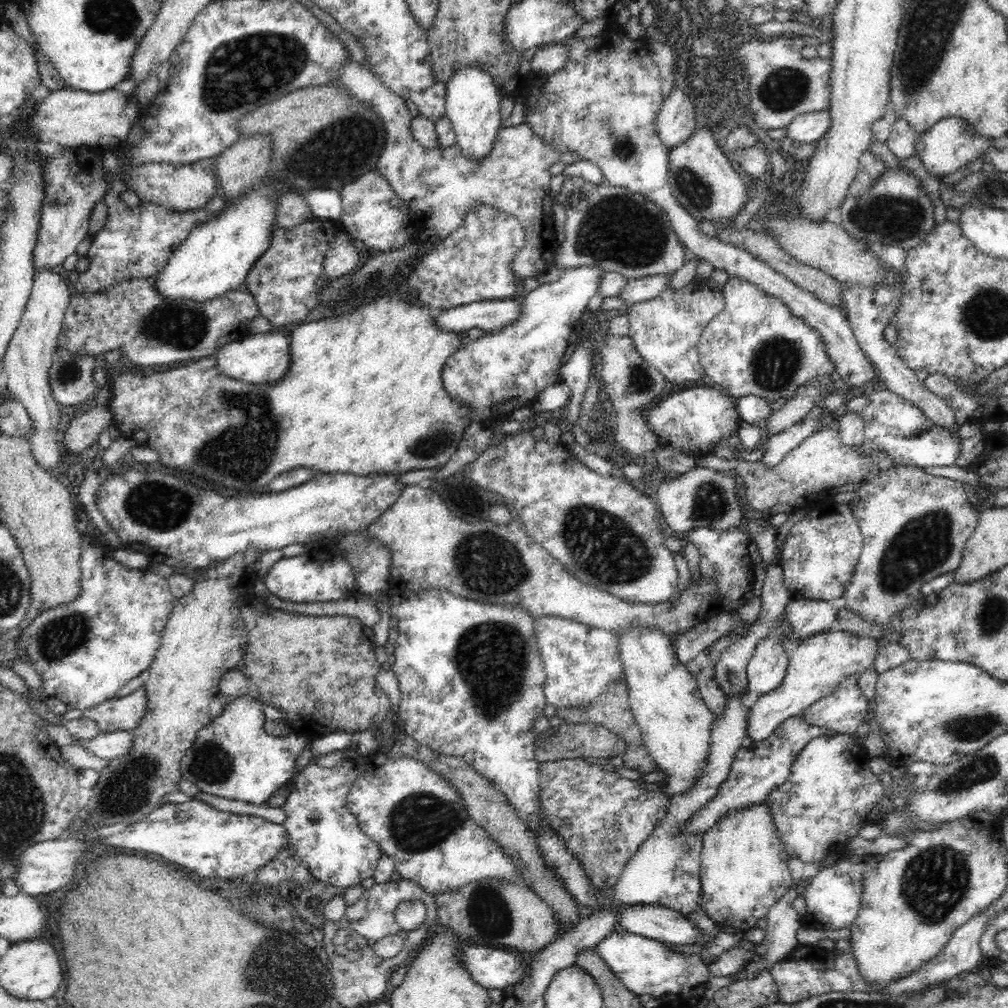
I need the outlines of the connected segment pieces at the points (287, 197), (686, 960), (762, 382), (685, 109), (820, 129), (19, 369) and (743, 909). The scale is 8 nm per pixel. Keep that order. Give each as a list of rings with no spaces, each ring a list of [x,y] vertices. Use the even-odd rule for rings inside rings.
[[[283,194],[277,198],[278,212],[276,224],[282,228],[294,228],[306,220],[313,220],[315,216],[308,206],[305,196],[300,194]]]
[[[616,931],[596,946],[598,955],[606,961],[606,966],[620,979],[620,982],[633,993],[650,999],[650,1004],[678,996],[702,996],[710,980],[708,963],[702,961],[699,952],[684,955],[672,951],[666,943],[638,936],[626,931]]]
[[[731,277],[722,288],[725,308],[706,325],[698,342],[699,359],[703,368],[700,379],[702,384],[719,388],[736,398],[754,395],[773,402],[779,398],[791,398],[798,388],[804,388],[814,380],[822,388],[832,382],[835,364],[826,353],[822,336],[809,327],[806,321],[794,316],[790,308],[778,298],[766,294],[758,286],[742,278]]]
[[[676,86],[663,99],[657,112],[657,131],[669,151],[677,144],[685,143],[696,130],[696,115],[686,86]]]
[[[830,111],[798,115],[786,126],[786,137],[799,143],[815,143],[830,128]]]
[[[40,270],[34,273],[35,282],[28,300],[25,312],[20,318],[17,332],[8,344],[2,362],[2,375],[6,377],[6,388],[12,392],[14,399],[18,400],[27,410],[34,430],[28,434],[31,454],[38,465],[44,467],[48,473],[54,468],[63,471],[61,463],[62,447],[56,441],[56,425],[60,420],[60,408],[50,391],[48,372],[56,353],[58,336],[62,330],[63,318],[66,308],[71,300],[70,288],[62,280],[60,273],[54,270]]]
[[[766,801],[726,814],[722,820],[718,820],[718,824],[714,824],[713,828],[703,834],[703,848],[700,854],[702,915],[710,917],[718,927],[735,924],[743,931],[756,927],[756,922],[765,918],[767,912],[792,886],[788,858],[789,855],[777,833],[770,805]]]

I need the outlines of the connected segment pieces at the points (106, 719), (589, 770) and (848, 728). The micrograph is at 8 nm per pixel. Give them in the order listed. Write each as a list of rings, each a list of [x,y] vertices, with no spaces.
[[[146,687],[84,709],[82,717],[98,723],[100,733],[132,731],[146,714]]]
[[[584,758],[550,760],[540,764],[540,797],[542,819],[564,842],[567,849],[580,861],[592,889],[610,893],[620,878],[626,863],[635,855],[639,846],[666,818],[670,796],[660,786],[643,779],[628,780],[617,773],[606,772],[602,761]]]
[[[848,675],[832,694],[811,704],[802,719],[812,726],[832,729],[835,734],[852,736],[867,716],[866,697],[858,685],[858,675]]]

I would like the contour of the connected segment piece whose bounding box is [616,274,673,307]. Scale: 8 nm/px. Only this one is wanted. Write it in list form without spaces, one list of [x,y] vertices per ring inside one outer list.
[[[673,274],[666,276],[646,276],[640,279],[628,279],[628,285],[616,298],[626,302],[627,307],[632,304],[653,300],[662,295],[670,285]]]

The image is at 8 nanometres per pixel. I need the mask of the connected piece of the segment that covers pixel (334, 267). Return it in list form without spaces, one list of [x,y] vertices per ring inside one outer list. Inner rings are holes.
[[[340,224],[338,234],[331,240],[325,256],[325,273],[328,280],[338,280],[358,268],[360,256],[356,245],[350,243],[349,232]]]

